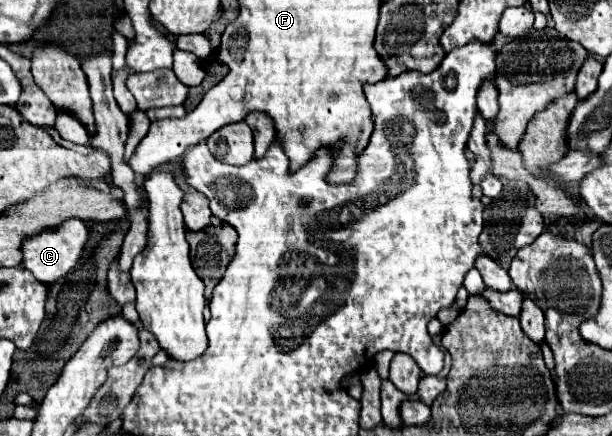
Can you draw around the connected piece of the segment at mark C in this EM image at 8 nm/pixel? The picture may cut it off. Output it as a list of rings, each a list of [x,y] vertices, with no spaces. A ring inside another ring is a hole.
[[[68,219],[60,227],[56,227],[52,231],[44,231],[44,233],[24,241],[24,245],[22,245],[22,253],[24,253],[22,267],[32,271],[32,275],[38,281],[42,281],[46,285],[52,285],[62,275],[66,275],[68,271],[72,271],[76,267],[76,263],[80,261],[80,257],[84,253],[84,243],[86,241],[88,241],[88,227],[86,227],[86,223],[80,221],[80,219]]]

